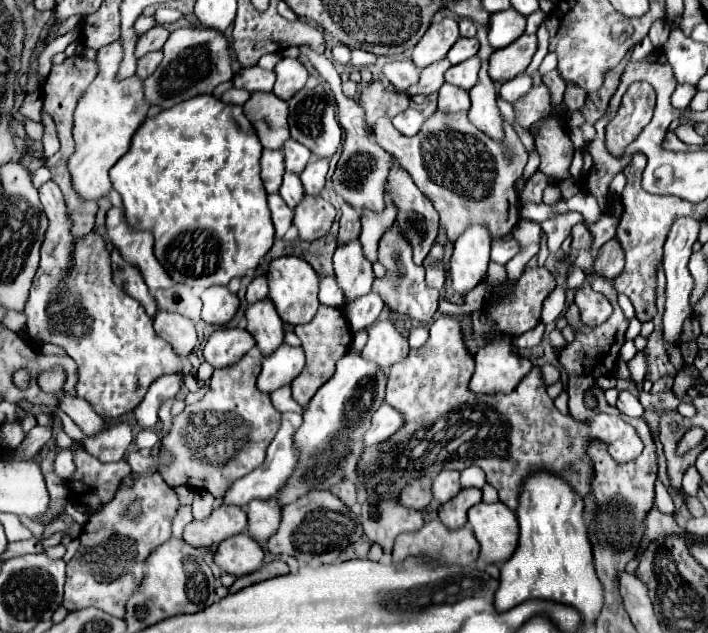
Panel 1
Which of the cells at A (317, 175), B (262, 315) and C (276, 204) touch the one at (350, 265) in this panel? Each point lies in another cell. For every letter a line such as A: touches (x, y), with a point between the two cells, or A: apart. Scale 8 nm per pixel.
A: apart
B: apart
C: apart

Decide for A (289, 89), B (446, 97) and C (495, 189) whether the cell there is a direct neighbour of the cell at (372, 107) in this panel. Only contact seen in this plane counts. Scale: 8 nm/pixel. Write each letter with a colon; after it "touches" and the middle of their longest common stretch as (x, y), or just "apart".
A: apart
B: apart
C: touches (379, 119)

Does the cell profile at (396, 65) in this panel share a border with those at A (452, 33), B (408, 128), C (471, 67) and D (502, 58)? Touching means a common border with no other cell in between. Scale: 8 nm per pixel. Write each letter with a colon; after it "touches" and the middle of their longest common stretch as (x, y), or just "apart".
A: touches (413, 62)
B: apart
C: apart
D: apart

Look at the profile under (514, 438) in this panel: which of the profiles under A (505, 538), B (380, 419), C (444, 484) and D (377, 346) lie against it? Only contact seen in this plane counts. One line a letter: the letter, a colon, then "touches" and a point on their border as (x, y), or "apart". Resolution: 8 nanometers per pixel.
A: touches (506, 505)
B: touches (395, 431)
C: touches (444, 470)
D: touches (400, 360)

